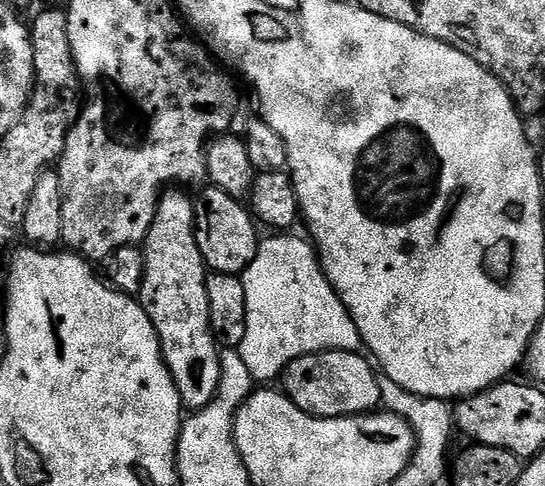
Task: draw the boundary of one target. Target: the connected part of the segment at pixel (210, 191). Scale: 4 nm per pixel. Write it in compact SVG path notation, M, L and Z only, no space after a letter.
M213 186L205 187L201 190L200 197L197 195L194 200L194 226L198 250L202 250L202 258L211 271L240 276L256 257L257 221L239 199L224 193L222 189Z

